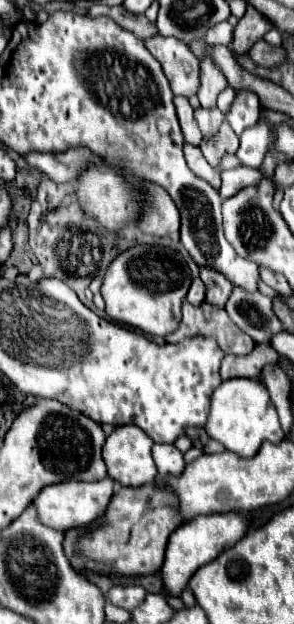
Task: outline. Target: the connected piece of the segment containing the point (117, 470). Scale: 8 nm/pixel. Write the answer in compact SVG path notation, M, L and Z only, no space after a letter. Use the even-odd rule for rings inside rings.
M118 426L106 438L102 458L108 468L108 476L122 486L154 484L158 470L150 454L152 442L138 426Z

